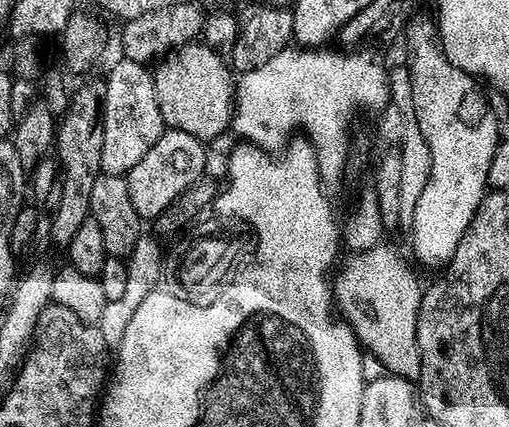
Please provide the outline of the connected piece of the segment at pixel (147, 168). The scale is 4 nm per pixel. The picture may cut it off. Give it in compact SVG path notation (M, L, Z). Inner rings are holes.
M167 129L149 147L149 151L141 158L137 167L125 174L129 183L129 195L133 199L133 207L137 207L137 215L141 219L153 219L173 203L186 189L204 176L207 165L207 153L204 142L180 129Z

